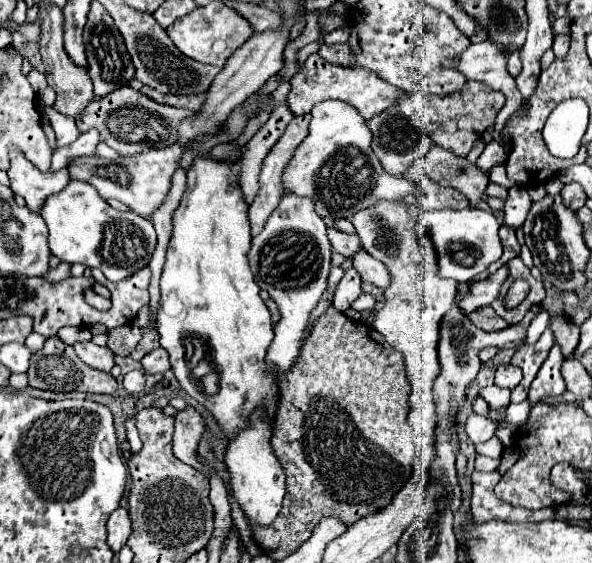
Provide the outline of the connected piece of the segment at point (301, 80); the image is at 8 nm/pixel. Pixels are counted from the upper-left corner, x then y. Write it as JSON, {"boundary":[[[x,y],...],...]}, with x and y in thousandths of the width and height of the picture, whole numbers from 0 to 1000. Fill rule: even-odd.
{"boundary":[[[539,94],[525,98],[515,115],[495,133],[492,140],[492,165],[485,172],[485,187],[498,204],[515,204],[525,201],[529,187],[552,179],[552,176],[573,176],[583,179],[590,187],[596,187],[610,208],[627,211],[633,204],[640,204],[644,197],[664,190],[671,183],[671,176],[677,176],[677,158],[664,155],[660,147],[654,147],[650,140],[637,137],[630,126],[613,123],[613,119],[579,119],[579,115],[563,115],[556,108],[549,108]]]}

